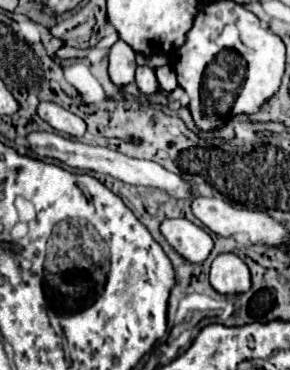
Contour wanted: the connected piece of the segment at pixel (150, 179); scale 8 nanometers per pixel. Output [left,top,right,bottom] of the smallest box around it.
[26,132,192,198]

